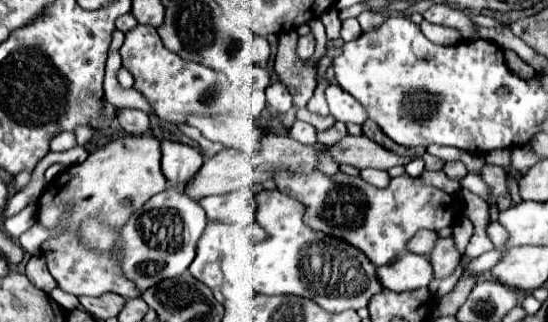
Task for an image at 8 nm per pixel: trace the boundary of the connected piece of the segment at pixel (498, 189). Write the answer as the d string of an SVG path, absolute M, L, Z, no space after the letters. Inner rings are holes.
M487 166L481 176L493 188L495 198L501 194L507 194L507 174L505 170L501 170L501 166Z

